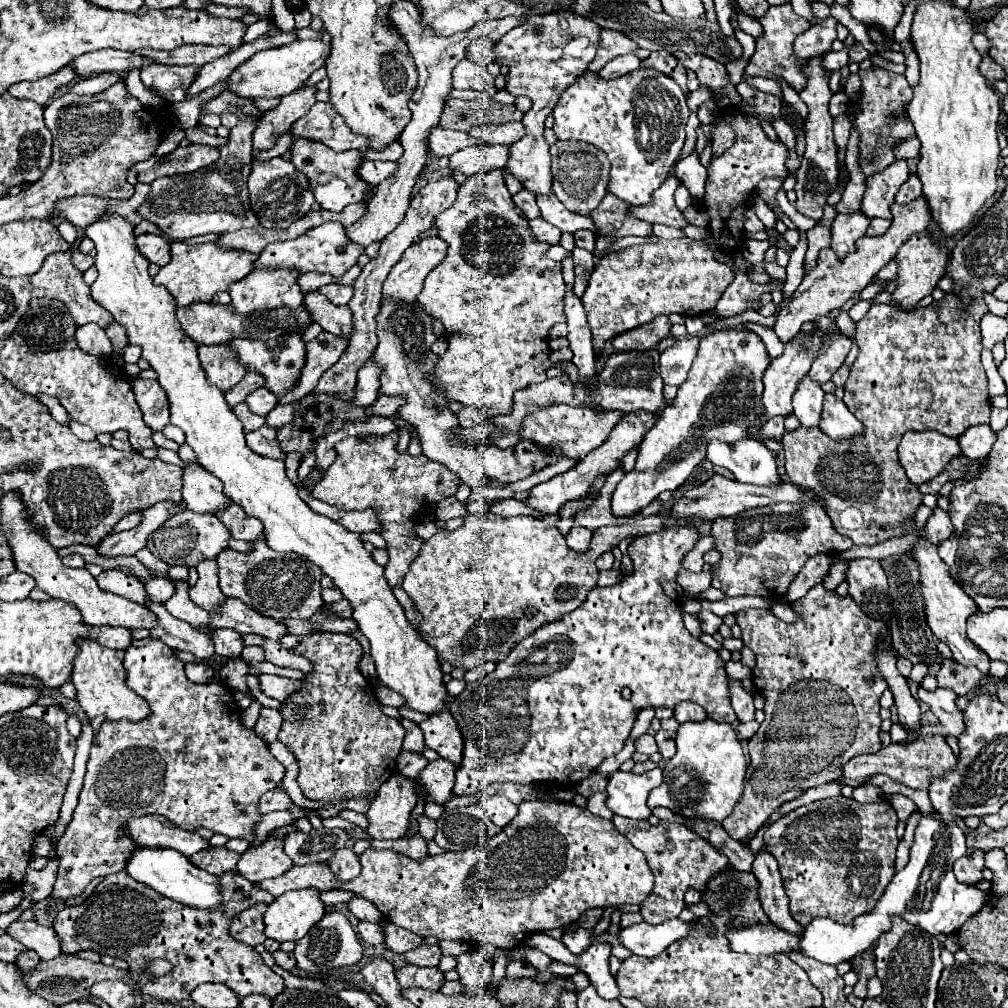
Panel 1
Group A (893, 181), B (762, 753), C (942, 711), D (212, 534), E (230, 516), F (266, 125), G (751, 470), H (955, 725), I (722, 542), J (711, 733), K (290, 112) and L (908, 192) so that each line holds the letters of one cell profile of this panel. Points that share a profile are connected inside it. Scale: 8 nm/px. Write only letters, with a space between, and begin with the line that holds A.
A
B
C H
D
E
F K
G
I
J
L

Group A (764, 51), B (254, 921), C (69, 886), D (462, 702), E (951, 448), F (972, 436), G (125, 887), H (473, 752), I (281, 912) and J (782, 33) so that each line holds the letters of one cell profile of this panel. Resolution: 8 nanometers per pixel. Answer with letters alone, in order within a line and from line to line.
A J
B
C
D H
E
F
G
I

